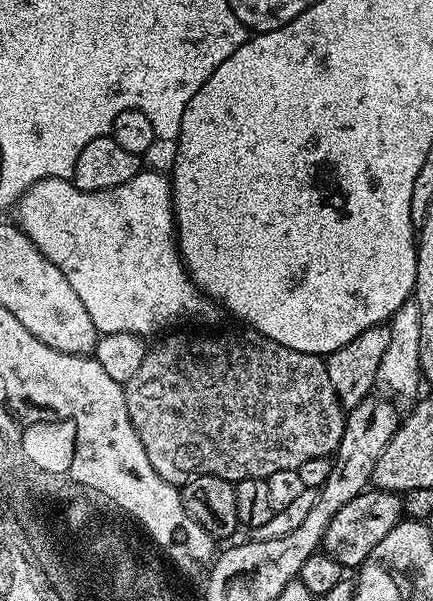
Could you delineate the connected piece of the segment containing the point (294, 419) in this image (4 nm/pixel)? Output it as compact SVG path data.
M245 329L242 335L169 335L162 343L154 347L152 344L146 350L143 365L139 365L139 373L135 373L135 377L128 379L123 386L127 413L131 417L131 425L135 425L135 433L139 433L139 441L143 441L143 449L147 449L147 461L151 461L155 473L159 473L163 481L174 485L184 485L200 475L223 477L236 485L240 479L266 479L271 473L279 473L279 469L296 471L297 467L311 458L332 456L345 432L347 411L332 387L326 360L299 349L287 349L287 345L279 345L279 341L271 341L252 329Z

